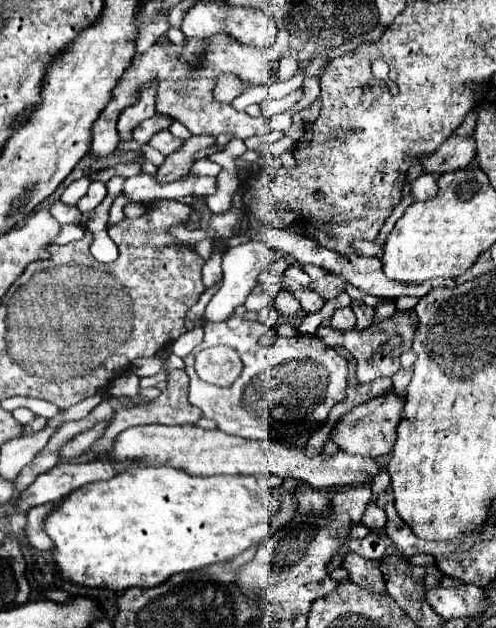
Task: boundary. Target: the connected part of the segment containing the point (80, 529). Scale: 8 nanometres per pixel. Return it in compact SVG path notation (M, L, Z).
M133 465L125 469L125 473L117 473L117 477L89 483L69 493L69 497L45 517L43 529L55 543L53 559L57 563L57 575L63 581L125 591L129 587L149 589L161 585L175 573L187 573L233 559L251 543L259 543L279 531L293 515L295 499L289 493L279 491L277 497L275 493L267 497L257 491L257 479L251 475L191 477L171 467Z

